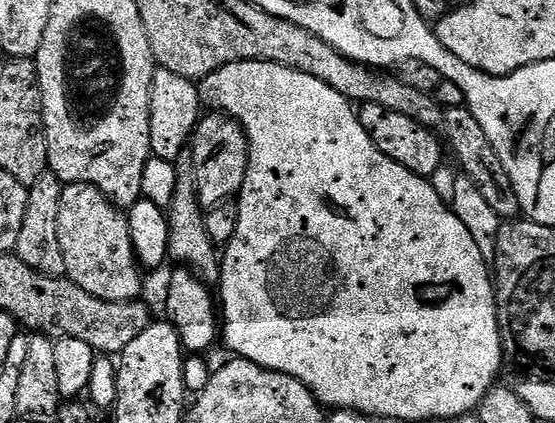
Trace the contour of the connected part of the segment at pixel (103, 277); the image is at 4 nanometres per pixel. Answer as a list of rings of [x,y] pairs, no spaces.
[[[66,184],[62,188],[59,199],[59,248],[63,251],[65,277],[79,287],[83,287],[87,295],[95,295],[104,301],[135,301],[142,296],[143,269],[133,249],[129,218],[95,186]]]

